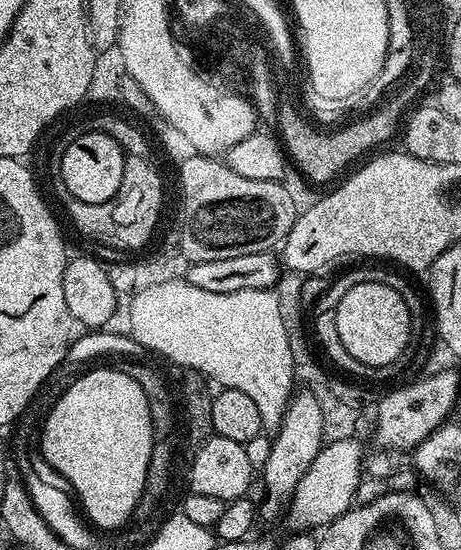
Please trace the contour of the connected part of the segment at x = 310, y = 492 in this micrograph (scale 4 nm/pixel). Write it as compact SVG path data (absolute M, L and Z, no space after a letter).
M349 437L327 442L316 456L316 460L312 460L308 472L304 472L300 484L288 499L290 511L286 514L286 522L291 526L291 531L314 532L325 528L336 521L345 510L355 505L354 497L358 494L358 485L361 484L362 478L364 479L364 462L354 441L353 437Z

